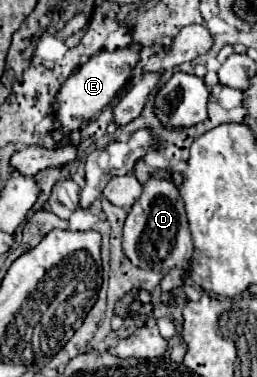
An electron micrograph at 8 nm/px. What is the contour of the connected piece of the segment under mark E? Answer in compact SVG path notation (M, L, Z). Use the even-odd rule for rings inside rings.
M124 47L112 53L102 51L90 57L88 63L84 63L74 75L70 75L56 95L58 107L54 111L54 119L58 121L58 129L62 131L62 135L70 135L72 131L78 131L82 123L94 119L116 97L116 93L130 81L136 63L138 63L138 51Z

